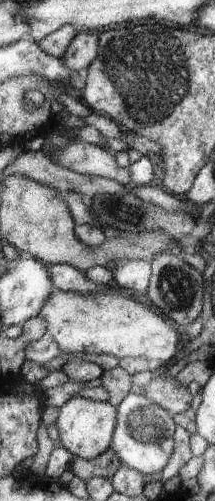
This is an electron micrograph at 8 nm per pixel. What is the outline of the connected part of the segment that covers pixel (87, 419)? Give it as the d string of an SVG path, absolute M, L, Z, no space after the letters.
M73 396L59 409L56 420L58 429L57 445L67 449L73 458L92 460L109 450L115 427L115 407L109 402L98 402L81 396Z

